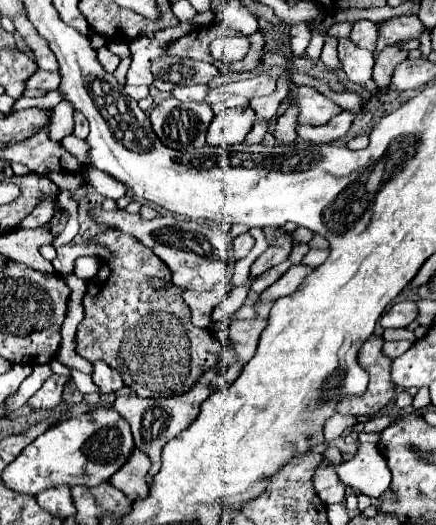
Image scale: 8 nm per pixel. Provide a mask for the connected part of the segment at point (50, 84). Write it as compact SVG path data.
M38 69L26 83L28 89L42 89L42 91L54 91L60 83L60 75L56 71L44 71Z

